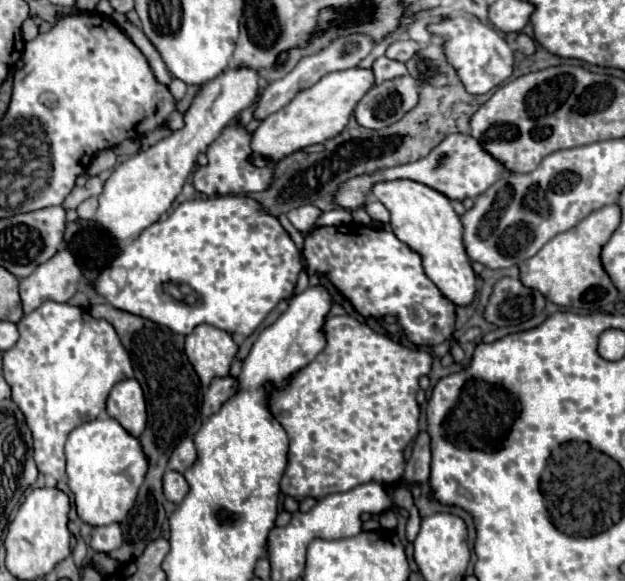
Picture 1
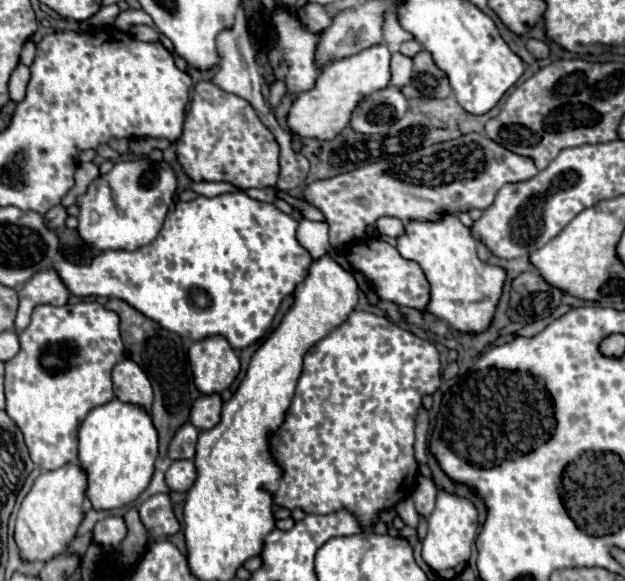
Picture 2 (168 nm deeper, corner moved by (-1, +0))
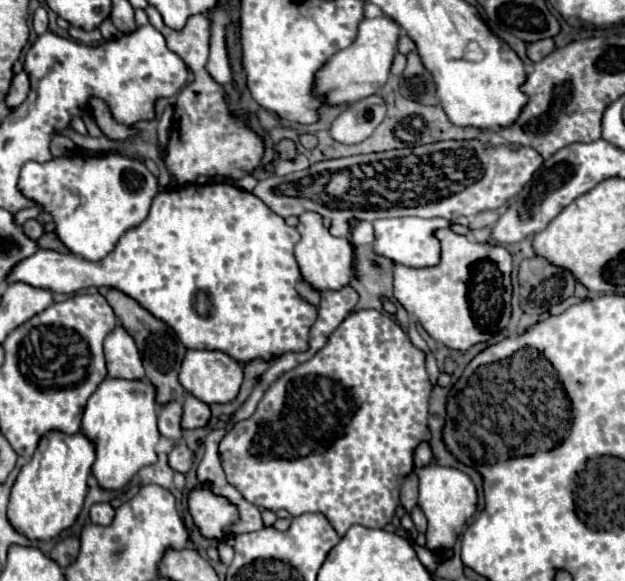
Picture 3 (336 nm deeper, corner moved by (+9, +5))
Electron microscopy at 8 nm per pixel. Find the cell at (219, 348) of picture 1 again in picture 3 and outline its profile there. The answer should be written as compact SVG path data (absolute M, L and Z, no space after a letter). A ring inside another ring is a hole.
M189 349L183 359L181 371L179 371L179 381L187 393L191 393L193 397L197 397L199 401L203 401L207 405L229 403L239 395L239 389L243 383L243 365L221 351Z

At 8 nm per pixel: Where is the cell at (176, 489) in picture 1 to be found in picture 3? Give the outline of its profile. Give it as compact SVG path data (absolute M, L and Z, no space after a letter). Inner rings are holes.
M179 443L171 453L169 453L169 465L179 471L179 473L187 473L193 465L193 459L195 459L195 453L185 445L185 443Z

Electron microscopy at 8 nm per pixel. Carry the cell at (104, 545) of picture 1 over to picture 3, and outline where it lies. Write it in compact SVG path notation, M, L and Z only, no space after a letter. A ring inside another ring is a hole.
M95 503L91 507L91 521L99 523L99 525L109 525L113 521L115 509L109 503Z

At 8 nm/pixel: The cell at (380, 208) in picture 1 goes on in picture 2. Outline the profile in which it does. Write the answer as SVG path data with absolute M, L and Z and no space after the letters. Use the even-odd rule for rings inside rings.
M381 216L377 220L377 230L381 236L391 236L391 238L397 238L403 234L403 222L401 220L395 220L393 216Z

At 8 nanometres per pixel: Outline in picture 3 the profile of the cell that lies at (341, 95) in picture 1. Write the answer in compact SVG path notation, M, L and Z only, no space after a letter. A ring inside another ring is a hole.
M385 15L375 19L363 19L359 23L357 39L349 47L333 55L317 73L317 83L315 83L317 95L327 105L355 103L369 95L375 95L389 77L393 55L397 53L397 39L399 39L399 25L393 19Z

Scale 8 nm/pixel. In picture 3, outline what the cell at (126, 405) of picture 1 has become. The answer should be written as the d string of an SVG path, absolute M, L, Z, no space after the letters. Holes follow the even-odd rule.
M117 323L117 327L105 337L105 359L111 377L121 379L143 379L145 369L133 337Z

